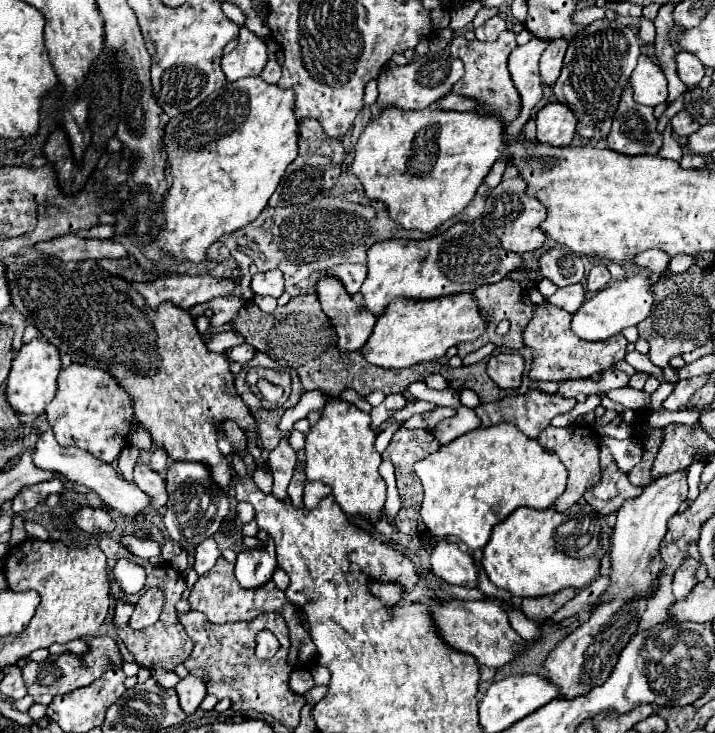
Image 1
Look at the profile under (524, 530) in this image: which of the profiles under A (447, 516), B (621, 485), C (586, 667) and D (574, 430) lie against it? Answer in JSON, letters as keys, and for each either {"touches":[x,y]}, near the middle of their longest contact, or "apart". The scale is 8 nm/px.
{"A":{"touches":[509,515]},"B":{"touches":[594,509]},"C":{"touches":[610,539]},"D":{"touches":[566,510]}}

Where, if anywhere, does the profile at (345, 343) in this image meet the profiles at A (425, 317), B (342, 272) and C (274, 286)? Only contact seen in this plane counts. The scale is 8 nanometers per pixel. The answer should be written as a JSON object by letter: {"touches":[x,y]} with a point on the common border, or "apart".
{"A":{"touches":[370,334]},"B":{"touches":[340,281]},"C":"apart"}

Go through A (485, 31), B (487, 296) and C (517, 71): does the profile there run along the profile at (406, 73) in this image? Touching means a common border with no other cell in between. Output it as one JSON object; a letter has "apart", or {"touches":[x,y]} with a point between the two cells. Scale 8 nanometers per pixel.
{"A":"apart","B":"apart","C":"apart"}

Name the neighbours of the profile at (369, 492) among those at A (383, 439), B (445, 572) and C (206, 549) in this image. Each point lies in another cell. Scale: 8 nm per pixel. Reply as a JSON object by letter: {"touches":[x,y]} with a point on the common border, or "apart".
{"A":{"touches":[374,445]},"B":"apart","C":"apart"}

